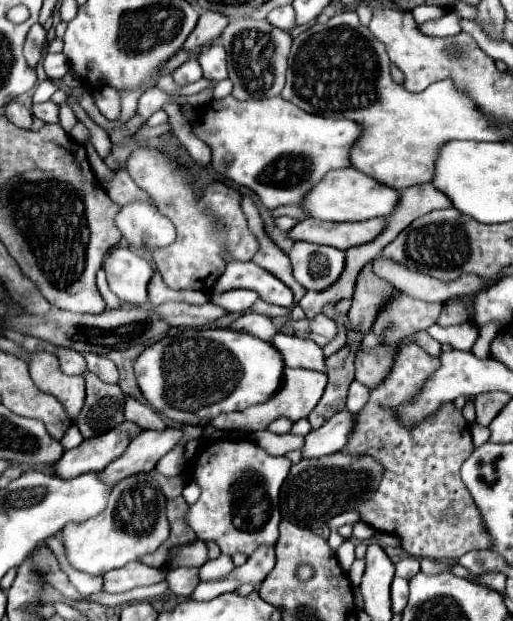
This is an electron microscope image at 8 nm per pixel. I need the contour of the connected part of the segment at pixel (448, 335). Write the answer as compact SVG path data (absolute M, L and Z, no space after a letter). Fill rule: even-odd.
M469 321L461 323L461 325L449 325L449 327L441 327L441 325L433 325L427 329L427 333L439 341L439 343L449 343L453 349L463 349L469 351L477 339L477 327Z

